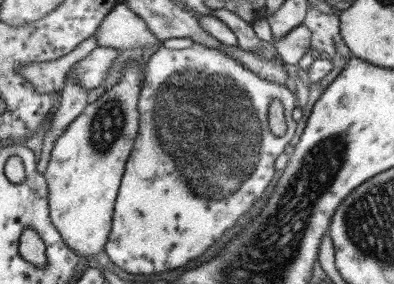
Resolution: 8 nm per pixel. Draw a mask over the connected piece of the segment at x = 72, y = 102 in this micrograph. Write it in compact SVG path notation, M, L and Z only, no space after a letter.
M66 81L61 96L62 98L59 106L55 109L54 117L50 122L47 122L45 129L43 129L46 134L44 135L41 159L39 161L39 173L41 174L44 174L48 169L55 141L89 106L89 89L83 88L83 85L77 81Z

